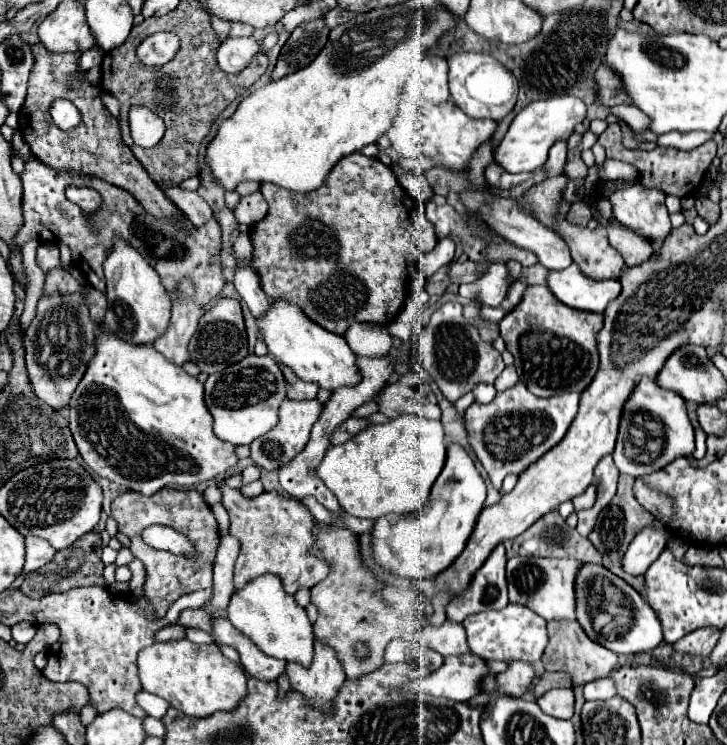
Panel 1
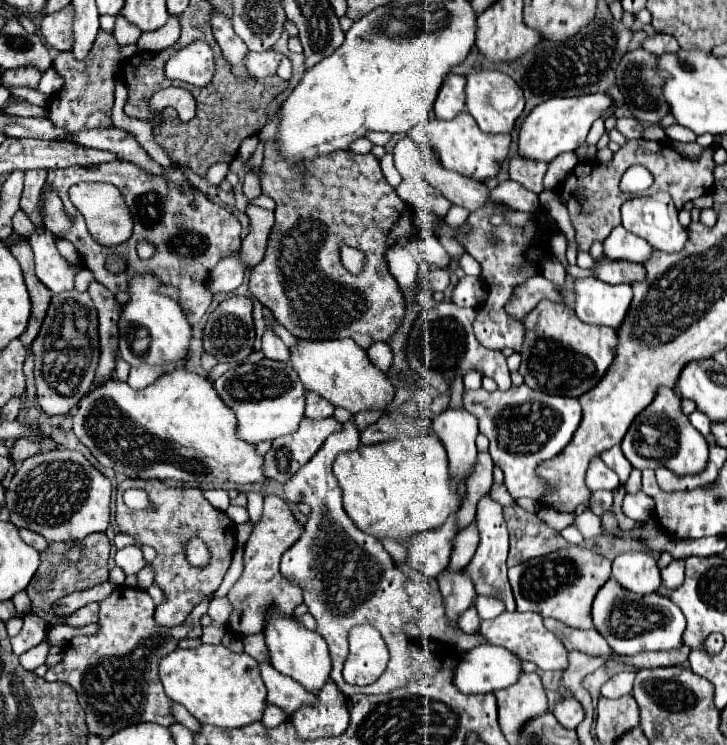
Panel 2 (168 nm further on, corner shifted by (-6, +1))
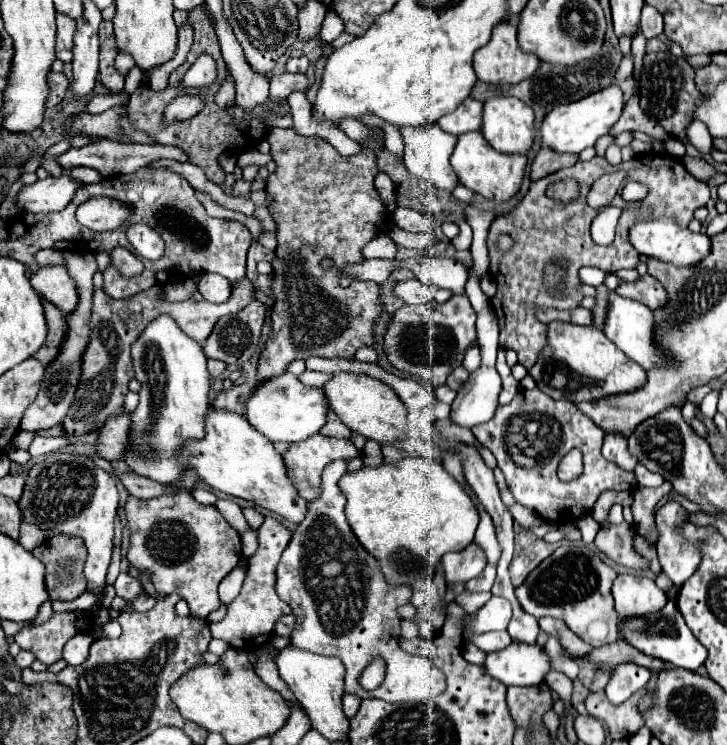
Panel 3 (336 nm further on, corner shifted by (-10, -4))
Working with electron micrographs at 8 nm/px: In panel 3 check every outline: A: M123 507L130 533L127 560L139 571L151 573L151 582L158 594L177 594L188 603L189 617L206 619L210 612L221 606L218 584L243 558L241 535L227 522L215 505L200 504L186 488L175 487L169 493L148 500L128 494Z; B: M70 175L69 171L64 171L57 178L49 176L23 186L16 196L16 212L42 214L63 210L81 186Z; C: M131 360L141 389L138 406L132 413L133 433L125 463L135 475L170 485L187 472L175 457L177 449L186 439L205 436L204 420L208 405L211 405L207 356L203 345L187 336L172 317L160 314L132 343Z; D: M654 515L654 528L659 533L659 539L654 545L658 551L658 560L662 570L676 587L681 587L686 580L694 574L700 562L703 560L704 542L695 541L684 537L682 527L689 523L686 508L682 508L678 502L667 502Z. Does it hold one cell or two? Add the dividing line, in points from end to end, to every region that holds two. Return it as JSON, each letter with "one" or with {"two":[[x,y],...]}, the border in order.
{"A":"one","B":"one","C":"one","D":"one"}

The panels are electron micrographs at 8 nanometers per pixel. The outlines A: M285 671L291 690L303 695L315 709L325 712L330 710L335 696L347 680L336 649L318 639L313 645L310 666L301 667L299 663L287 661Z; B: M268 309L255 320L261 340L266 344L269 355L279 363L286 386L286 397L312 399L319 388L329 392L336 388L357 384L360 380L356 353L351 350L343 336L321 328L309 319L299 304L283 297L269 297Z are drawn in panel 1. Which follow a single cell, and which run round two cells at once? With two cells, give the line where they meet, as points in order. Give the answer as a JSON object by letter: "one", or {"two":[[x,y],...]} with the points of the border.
{"A":"one","B":{"two":[[279,364],[284,364],[299,378],[314,382],[319,387]]}}

